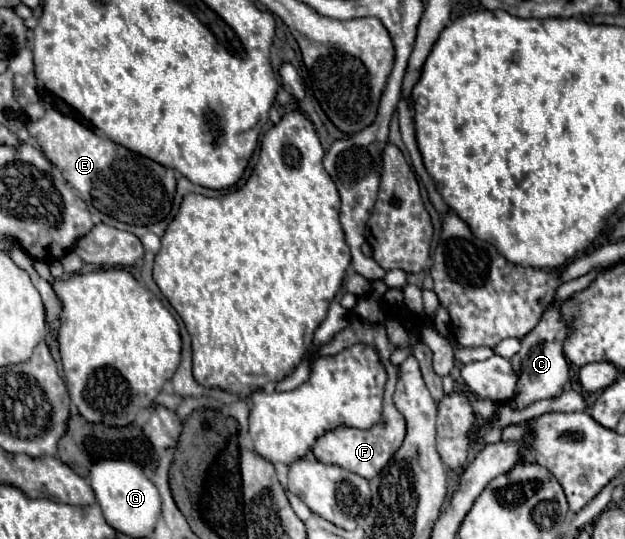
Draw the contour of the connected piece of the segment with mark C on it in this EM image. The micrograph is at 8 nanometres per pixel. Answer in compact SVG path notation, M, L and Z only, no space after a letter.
M547 309L541 317L539 325L521 339L521 351L511 357L513 371L517 375L517 387L513 399L507 403L513 409L525 409L535 401L541 399L553 399L569 377L569 365L563 355L563 339L569 335L567 325L559 317L559 309Z

